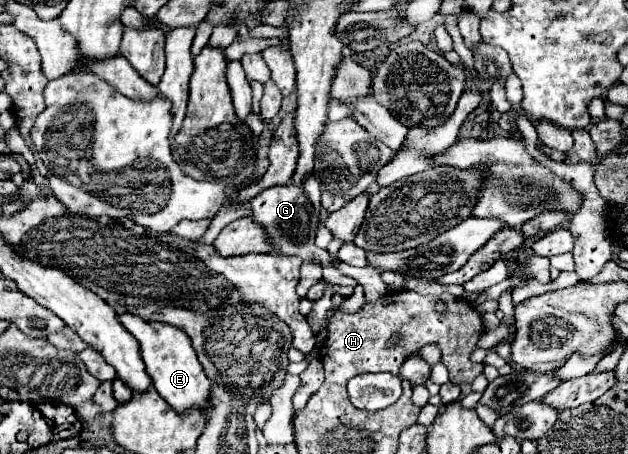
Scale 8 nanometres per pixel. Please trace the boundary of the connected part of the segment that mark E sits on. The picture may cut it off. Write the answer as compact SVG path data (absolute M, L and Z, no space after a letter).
M119 312L119 322L123 324L123 328L127 328L127 332L131 332L137 338L141 346L141 358L147 366L147 374L153 380L153 386L157 388L161 398L173 410L185 412L191 406L205 408L209 404L211 382L197 360L197 354L191 346L189 336L181 328L173 324L163 324L163 322L147 322L129 312Z

